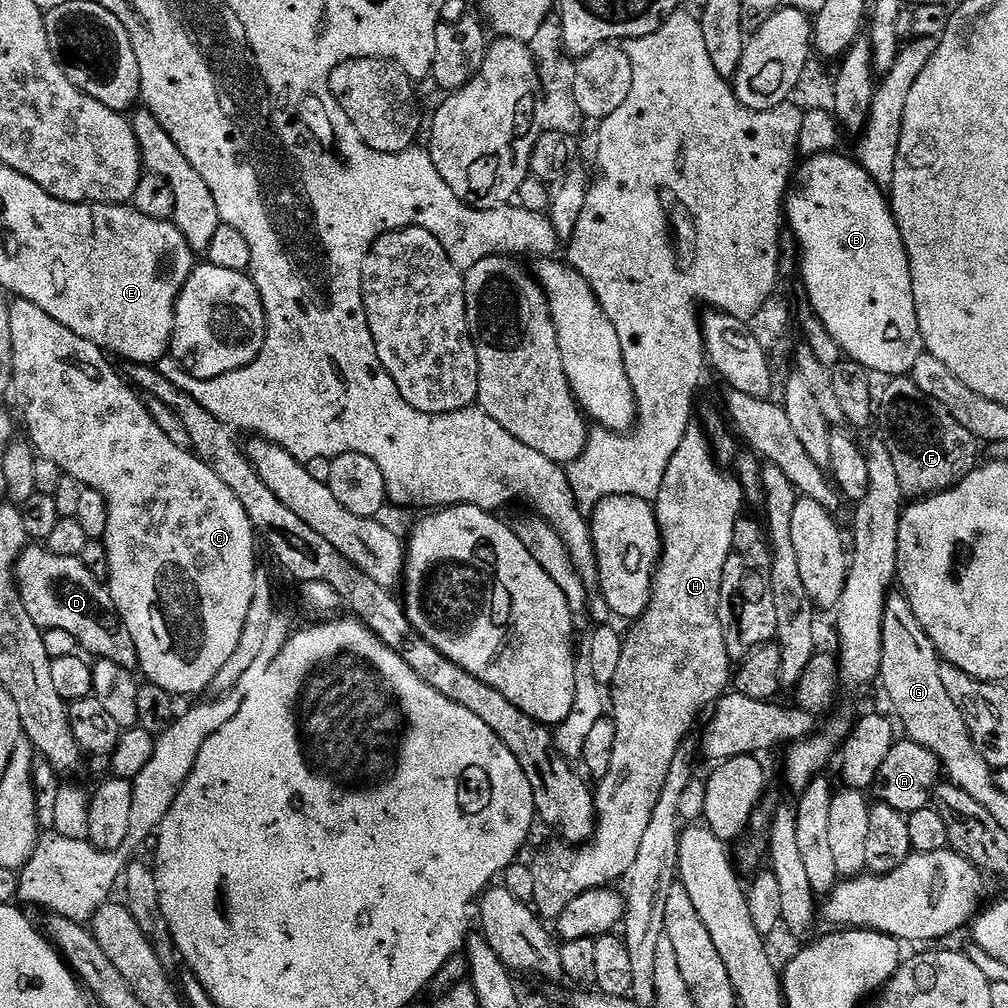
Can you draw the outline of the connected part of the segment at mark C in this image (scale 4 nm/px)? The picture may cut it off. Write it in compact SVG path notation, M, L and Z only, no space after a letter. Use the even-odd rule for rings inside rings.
M19 298L13 299L11 303L9 303L8 313L10 314L10 338L12 339L12 367L10 369L10 375L12 375L12 396L16 399L16 408L20 411L20 416L24 419L25 426L28 427L29 437L27 436L27 439L30 441L33 449L35 449L43 459L49 460L58 465L63 475L71 476L77 484L83 487L98 490L98 494L102 494L102 498L106 502L108 521L106 522L106 534L103 538L105 554L108 556L106 587L108 595L112 597L112 607L116 609L117 617L124 631L128 633L128 638L131 640L133 648L136 650L139 671L144 671L145 677L143 677L143 679L149 684L158 685L162 690L166 690L176 698L179 698L179 696L192 696L195 692L205 691L207 693L212 687L212 683L218 674L218 670L222 670L222 666L226 666L226 662L230 662L230 658L238 650L240 639L242 638L244 627L246 626L246 618L250 614L250 606L252 605L252 599L254 598L254 586L256 585L256 574L258 571L258 565L256 565L256 544L258 548L256 529L253 528L252 523L246 514L246 510L242 510L242 504L234 498L234 492L222 482L222 478L218 478L218 474L214 474L214 470L210 470L208 466L201 462L200 457L189 451L187 447L184 447L185 449L179 448L179 446L176 445L158 425L156 425L155 418L144 409L143 402L139 400L141 397L134 391L133 385L129 383L121 373L120 377L119 374L112 369L111 362L113 363L113 361L109 359L103 348L94 346L94 342L86 342L82 338L78 338L78 334L74 334L74 330L66 330L66 326L62 326L60 322L54 322L54 318L50 318L48 314L42 310L38 310L38 306L34 306L32 302L26 302Z

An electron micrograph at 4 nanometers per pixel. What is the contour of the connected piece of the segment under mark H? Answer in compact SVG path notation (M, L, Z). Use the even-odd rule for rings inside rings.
M700 426L689 427L668 463L662 490L654 501L662 547L656 574L652 577L652 597L648 609L636 617L628 636L626 632L623 637L622 662L618 662L618 674L614 674L614 682L610 685L610 716L616 724L616 742L608 773L599 777L597 784L600 785L594 788L596 833L586 844L548 848L538 853L536 861L530 864L534 874L532 904L545 921L559 920L564 907L574 898L595 888L615 885L615 880L623 881L631 872L638 862L638 850L642 850L642 838L646 838L650 818L654 818L654 806L658 806L658 794L662 794L662 786L666 784L670 762L682 750L683 744L680 743L695 726L700 711L707 704L715 705L733 683L734 664L732 668L732 660L728 657L730 640L722 619L722 601L725 599L722 578L732 556L734 528L741 519L746 493L731 471L723 472L719 467L723 468L712 451L707 431Z

